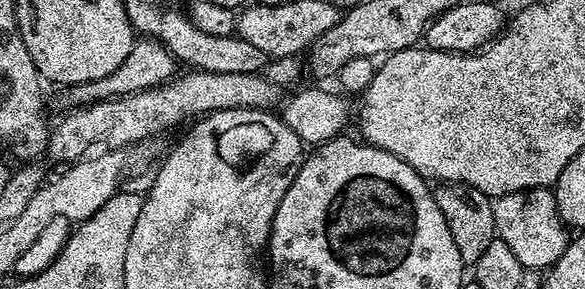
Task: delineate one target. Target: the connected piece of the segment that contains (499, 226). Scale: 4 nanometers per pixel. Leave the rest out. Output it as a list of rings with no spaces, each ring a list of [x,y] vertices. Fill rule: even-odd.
[[[549,188],[521,189],[497,198],[494,206],[494,232],[497,240],[508,243],[512,255],[526,271],[546,271],[564,255],[568,244],[567,226],[563,225],[556,199]]]

